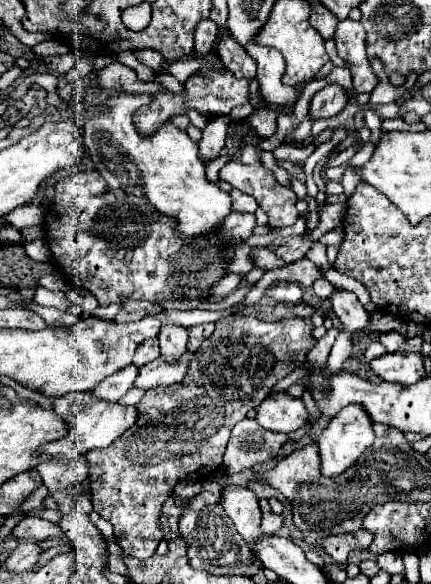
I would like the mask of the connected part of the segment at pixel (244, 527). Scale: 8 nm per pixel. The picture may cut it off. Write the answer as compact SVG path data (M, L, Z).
M226 486L218 504L232 518L236 530L244 536L244 540L248 544L254 542L262 534L262 530L260 530L262 510L258 504L258 496L250 488Z

